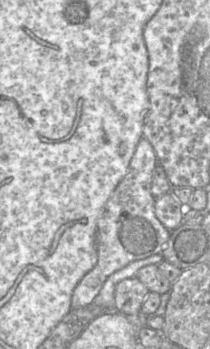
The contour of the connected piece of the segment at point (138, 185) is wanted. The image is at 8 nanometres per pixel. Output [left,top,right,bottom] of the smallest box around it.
[71,137,171,309]

